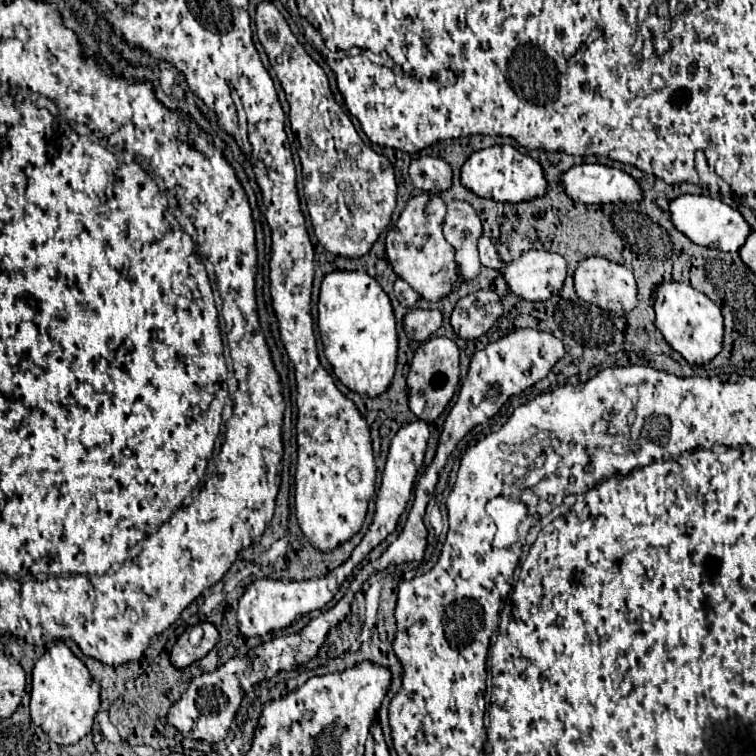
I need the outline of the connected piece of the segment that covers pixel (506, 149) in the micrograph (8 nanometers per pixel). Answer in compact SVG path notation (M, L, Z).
M496 145L470 155L460 169L460 181L472 193L502 203L520 203L546 193L546 179L542 167L532 157L522 155L512 145Z

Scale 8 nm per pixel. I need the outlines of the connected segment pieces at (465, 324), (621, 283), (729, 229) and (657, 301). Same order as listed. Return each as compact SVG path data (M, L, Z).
M480 289L462 297L456 303L450 315L450 325L460 339L470 341L480 339L484 333L488 333L488 329L498 321L500 315L502 315L500 297L490 289Z
M586 257L578 263L576 271L574 271L574 289L576 295L588 303L594 303L602 309L608 309L612 303L620 305L620 315L632 311L638 303L636 299L636 281L630 269L626 269L624 265L618 265L614 261L608 261L604 257Z
M680 195L680 197L672 199L668 203L668 213L670 213L670 221L674 223L674 227L678 231L682 231L692 243L702 245L702 247L716 247L720 251L734 253L744 245L744 241L750 233L748 223L736 209L732 209L726 203L716 201L712 197L704 197L704 195Z
M662 281L654 287L652 309L656 313L656 329L664 335L666 343L678 351L690 365L702 365L714 359L722 349L722 313L720 309L700 291L688 283Z

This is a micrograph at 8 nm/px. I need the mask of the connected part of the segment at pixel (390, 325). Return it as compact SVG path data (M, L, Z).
M332 271L324 277L322 289L320 289L320 303L318 303L318 331L324 345L326 359L330 361L334 375L358 395L364 397L378 397L382 395L396 371L396 349L398 349L398 337L396 337L396 321L392 313L392 305L388 295L382 291L378 281L362 271Z

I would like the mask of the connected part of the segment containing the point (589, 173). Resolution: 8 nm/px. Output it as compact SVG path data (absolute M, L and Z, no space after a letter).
M598 163L570 167L560 175L560 183L564 193L578 203L634 203L642 197L638 183L628 173Z

